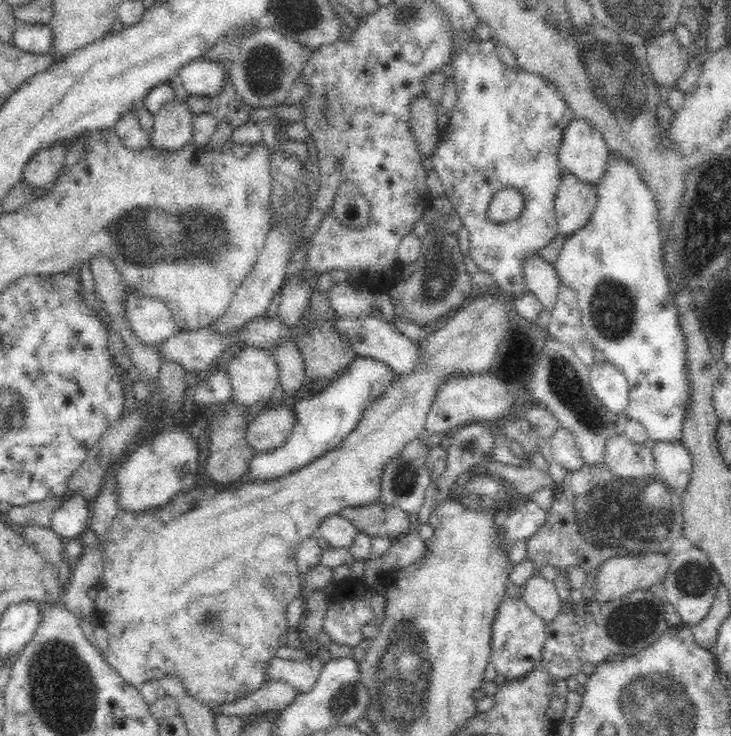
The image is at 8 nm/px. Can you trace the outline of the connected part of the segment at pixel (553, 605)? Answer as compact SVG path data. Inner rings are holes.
M536 574L536 576L530 576L528 582L522 586L520 590L520 596L526 600L526 604L540 616L544 618L546 622L554 620L556 614L560 612L562 608L562 598L558 596L558 590L556 590L556 584L546 580L542 574Z

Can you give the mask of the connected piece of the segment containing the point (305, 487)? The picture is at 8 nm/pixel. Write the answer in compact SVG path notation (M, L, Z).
M496 286L478 292L476 296L484 298L470 300L436 332L420 340L420 364L408 374L396 374L398 378L388 384L386 392L366 406L360 422L344 442L322 458L316 458L316 462L284 478L228 486L228 490L216 492L212 498L194 498L194 488L190 488L172 496L166 506L144 512L120 510L106 532L106 548L102 552L104 572L92 596L96 604L96 624L108 632L106 662L136 688L144 686L148 680L174 676L190 698L208 708L214 704L240 702L260 690L266 682L264 670L280 646L280 636L290 630L286 608L300 594L302 574L296 566L300 542L316 536L324 516L338 514L348 506L374 506L382 502L382 470L388 462L400 458L408 442L424 436L428 410L440 384L450 376L480 374L490 368L498 342L510 324L508 310L518 298L498 298L498 292Z

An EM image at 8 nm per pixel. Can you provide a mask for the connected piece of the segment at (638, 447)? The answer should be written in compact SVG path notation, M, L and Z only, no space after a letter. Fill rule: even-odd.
M614 434L608 438L604 464L620 478L640 478L644 474L658 478L654 452L650 452L644 444L628 440L626 434Z

